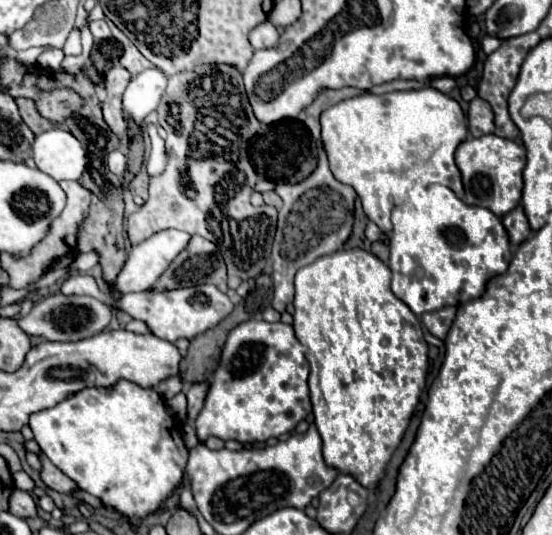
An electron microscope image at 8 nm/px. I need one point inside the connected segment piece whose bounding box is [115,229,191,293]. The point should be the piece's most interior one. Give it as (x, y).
(145, 262)

